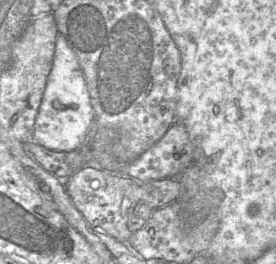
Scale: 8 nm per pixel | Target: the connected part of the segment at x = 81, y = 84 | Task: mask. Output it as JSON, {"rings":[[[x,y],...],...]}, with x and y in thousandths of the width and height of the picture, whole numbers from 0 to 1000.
{"rings":[[[210,125],[188,258],[127,451],[120,530],[188,572],[268,572],[301,542],[341,447],[315,314],[283,220],[239,144]]]}

